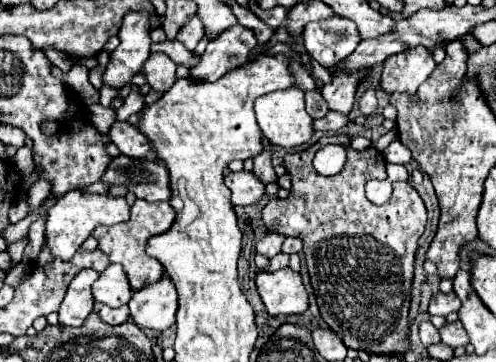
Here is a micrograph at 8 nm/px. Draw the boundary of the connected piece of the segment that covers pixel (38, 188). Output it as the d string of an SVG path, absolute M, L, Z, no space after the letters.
M38 179L38 181L30 187L30 193L28 193L28 197L26 197L26 203L28 203L30 213L32 213L32 211L36 211L48 195L50 195L50 183L48 183L48 181Z

